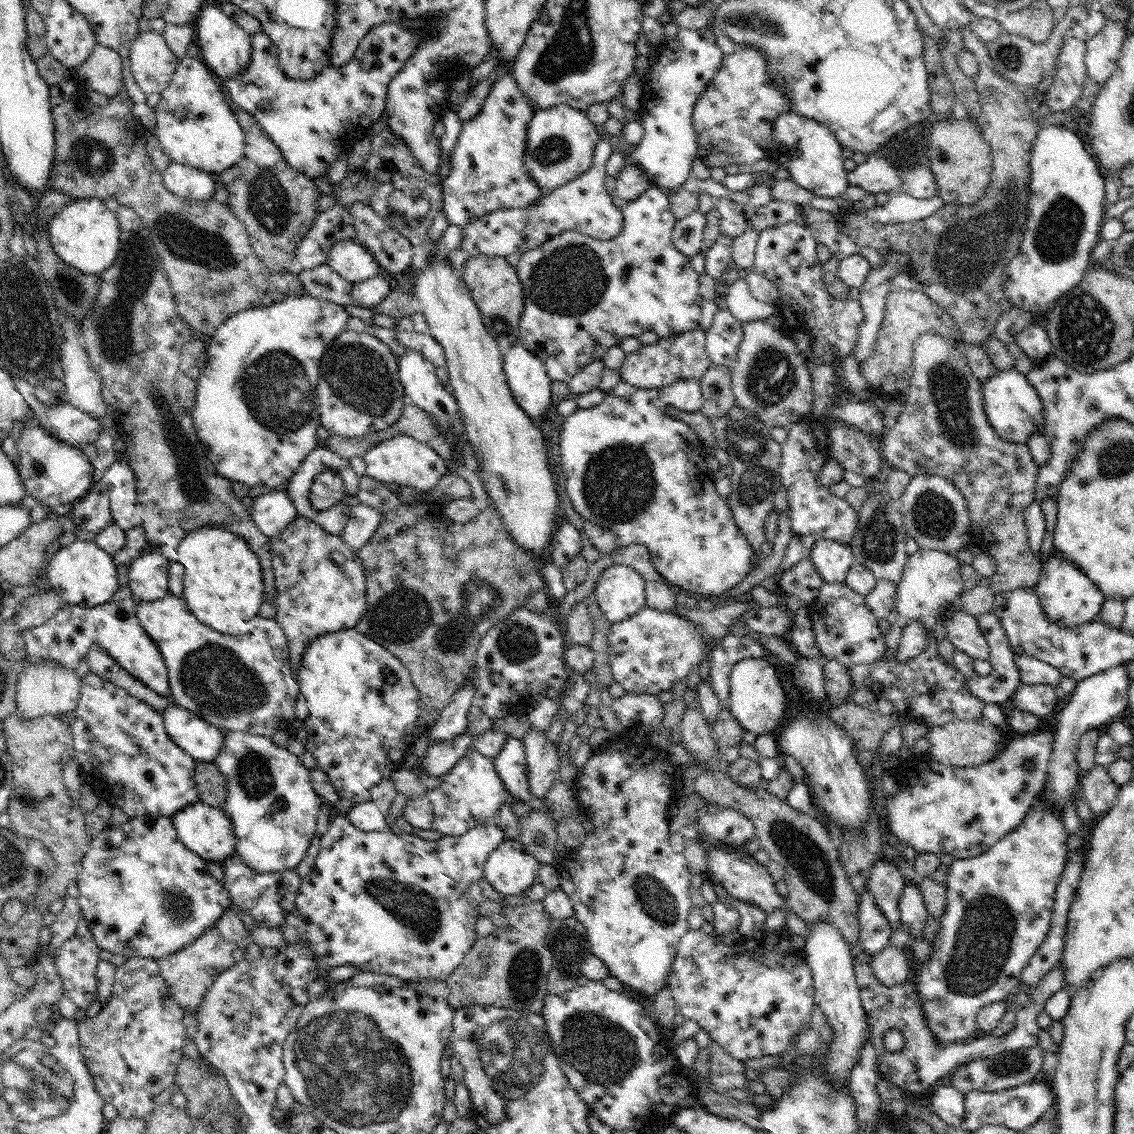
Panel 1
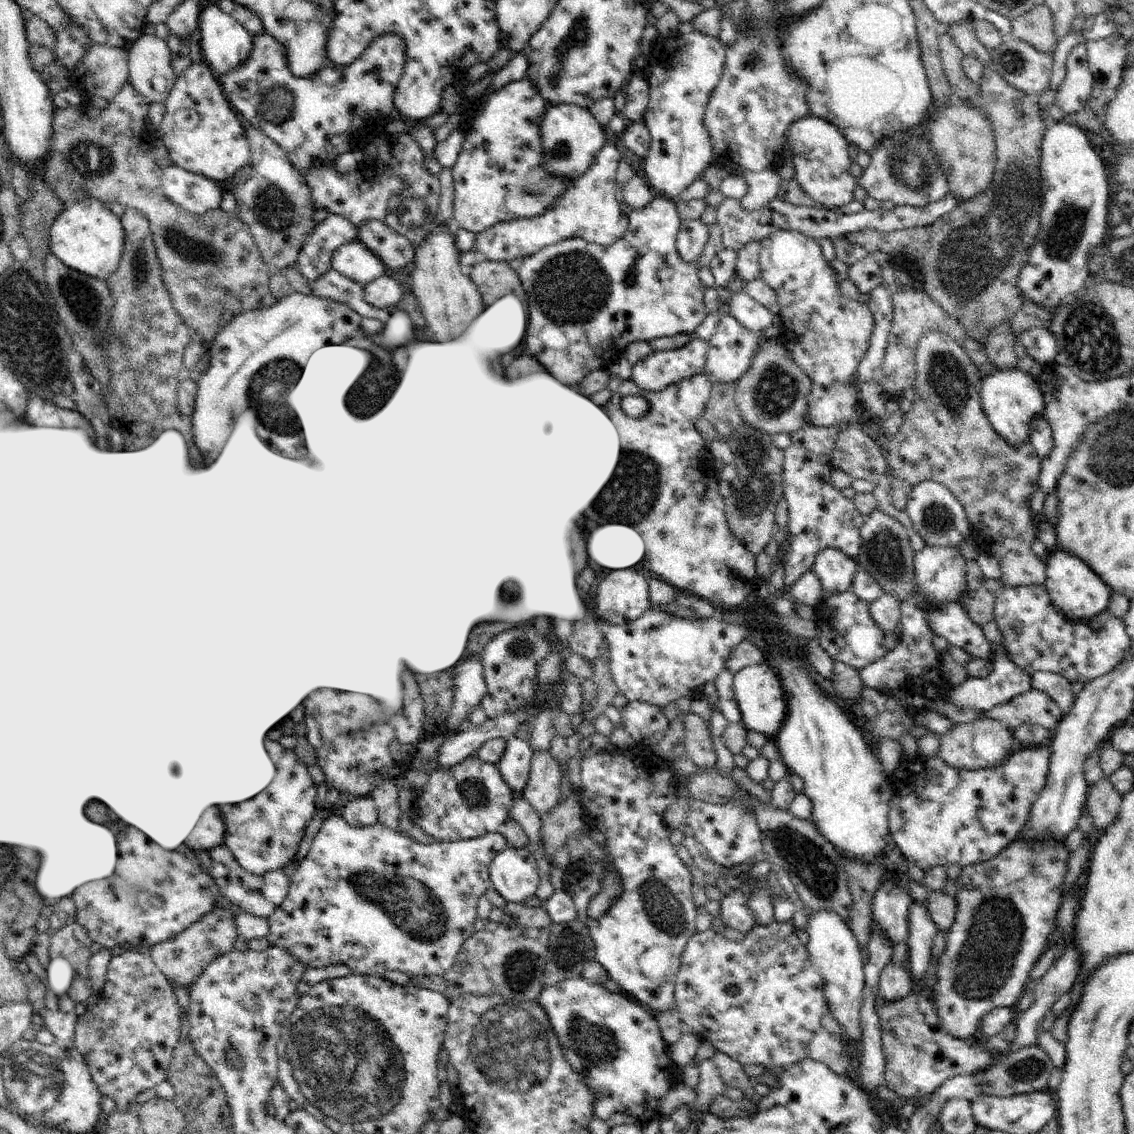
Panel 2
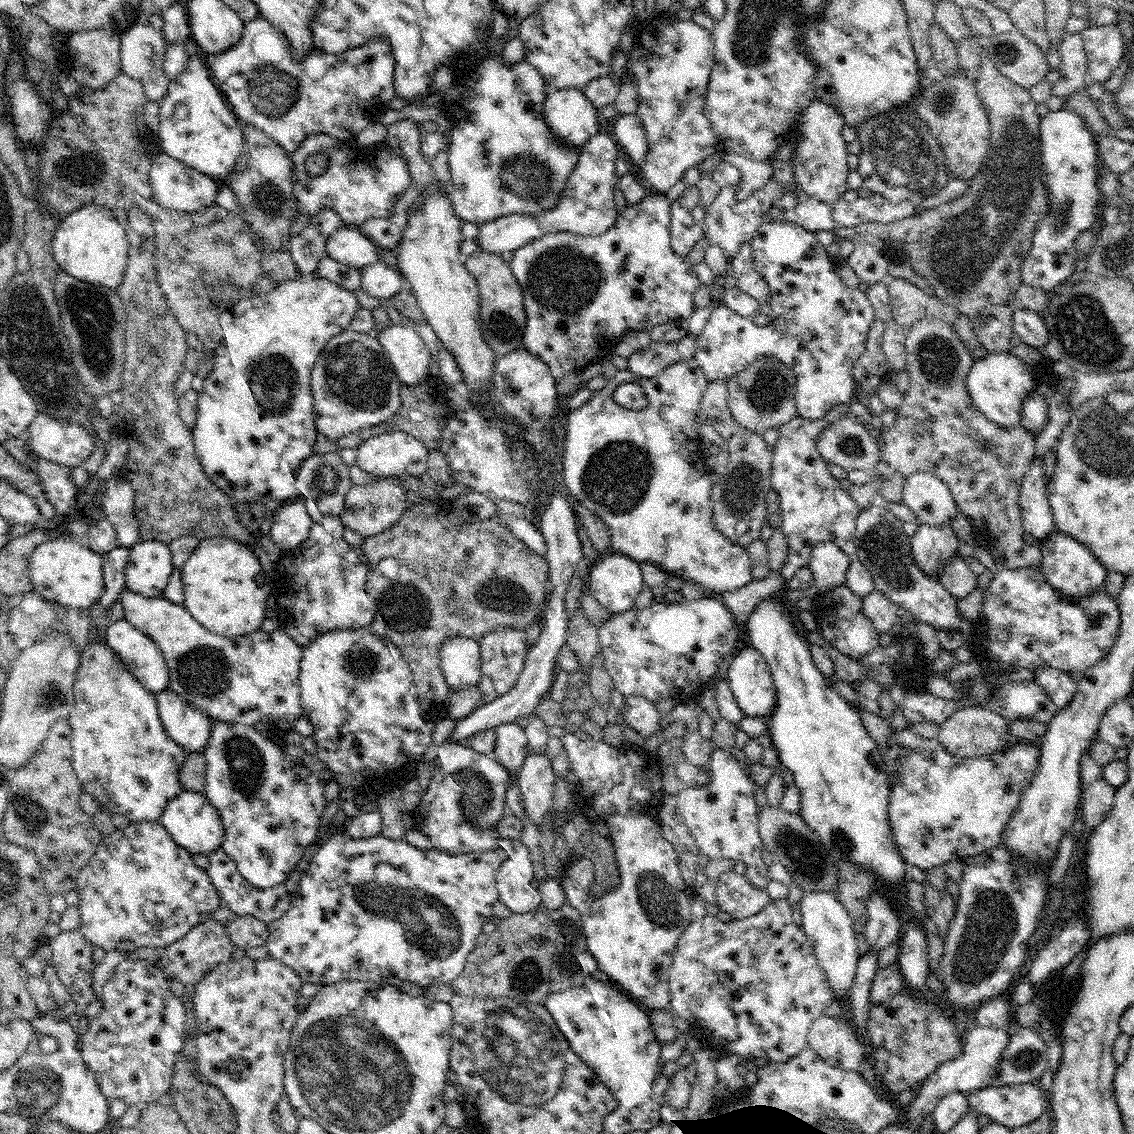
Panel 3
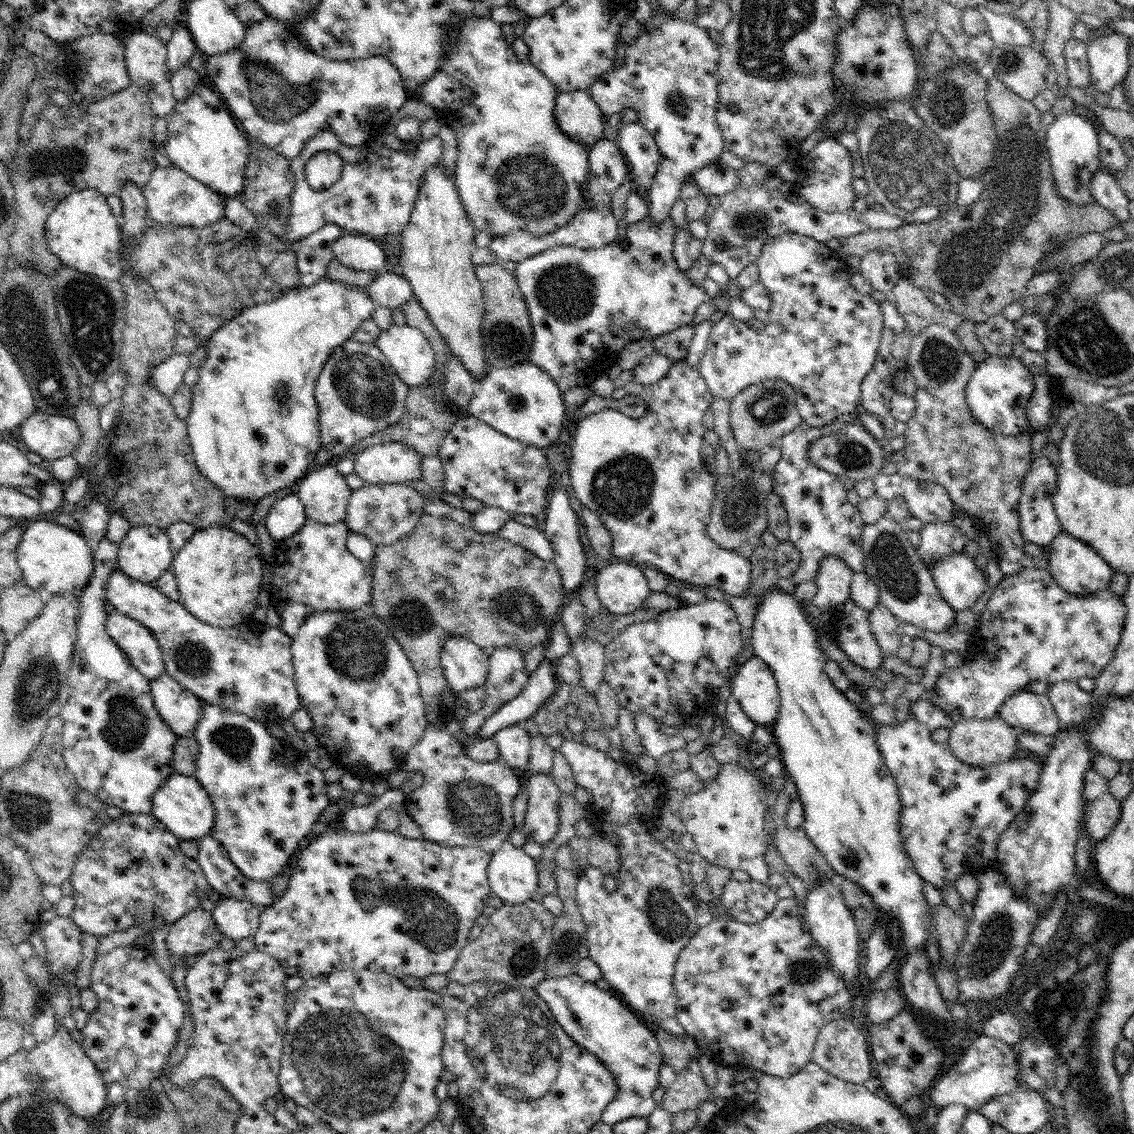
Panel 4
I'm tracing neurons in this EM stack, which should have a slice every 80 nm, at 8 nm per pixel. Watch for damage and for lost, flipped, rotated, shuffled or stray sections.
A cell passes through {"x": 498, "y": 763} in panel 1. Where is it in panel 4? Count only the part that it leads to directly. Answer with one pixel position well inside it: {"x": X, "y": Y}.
{"x": 514, "y": 742}

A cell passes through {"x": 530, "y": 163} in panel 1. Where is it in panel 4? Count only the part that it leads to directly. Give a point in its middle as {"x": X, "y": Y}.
{"x": 578, "y": 117}

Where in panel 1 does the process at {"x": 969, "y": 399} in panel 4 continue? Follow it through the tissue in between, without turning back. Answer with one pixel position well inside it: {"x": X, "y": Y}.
{"x": 1014, "y": 407}

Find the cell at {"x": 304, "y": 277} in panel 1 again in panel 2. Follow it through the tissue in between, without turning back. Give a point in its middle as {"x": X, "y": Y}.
{"x": 333, "y": 286}

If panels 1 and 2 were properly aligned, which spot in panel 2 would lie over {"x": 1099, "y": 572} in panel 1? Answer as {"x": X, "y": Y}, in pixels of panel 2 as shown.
{"x": 1104, "y": 577}

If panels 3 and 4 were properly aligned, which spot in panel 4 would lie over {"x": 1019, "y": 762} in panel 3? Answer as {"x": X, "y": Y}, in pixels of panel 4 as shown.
{"x": 1025, "y": 772}

